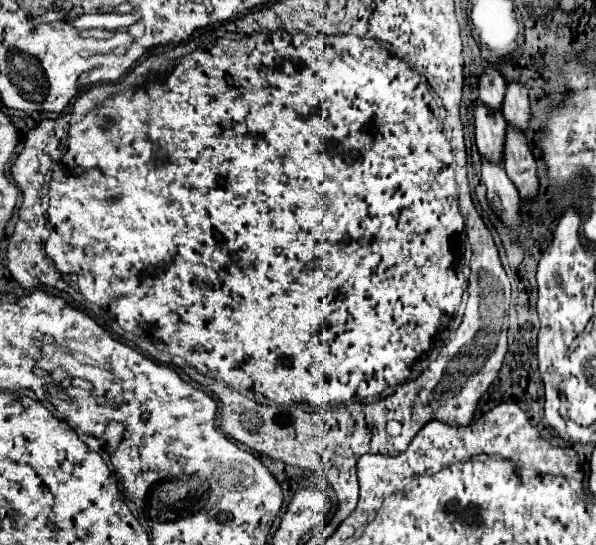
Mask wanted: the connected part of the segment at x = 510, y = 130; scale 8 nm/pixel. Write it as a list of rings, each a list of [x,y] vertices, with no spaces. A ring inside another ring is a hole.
[[[507,126],[503,146],[503,166],[521,196],[533,196],[537,192],[539,188],[537,164],[523,132],[515,126]]]

